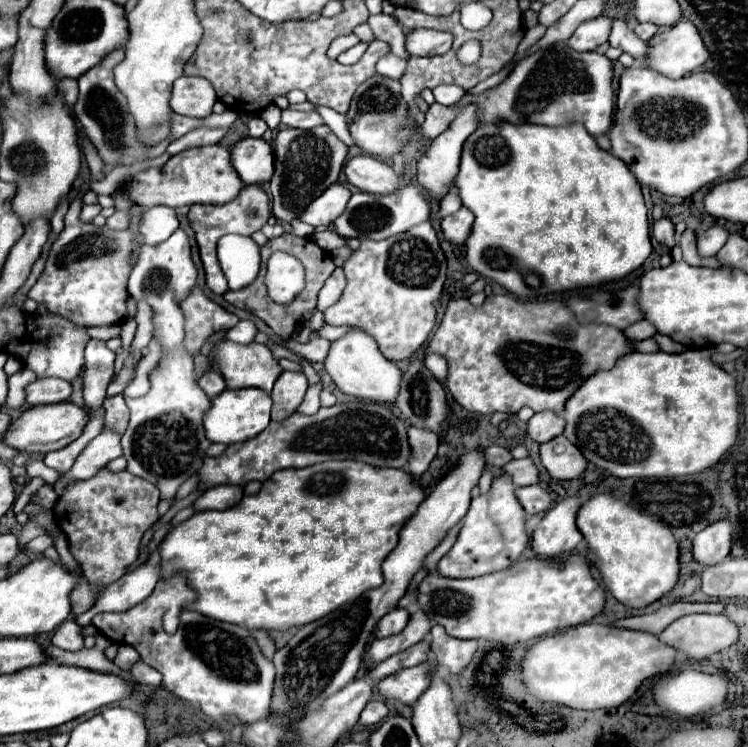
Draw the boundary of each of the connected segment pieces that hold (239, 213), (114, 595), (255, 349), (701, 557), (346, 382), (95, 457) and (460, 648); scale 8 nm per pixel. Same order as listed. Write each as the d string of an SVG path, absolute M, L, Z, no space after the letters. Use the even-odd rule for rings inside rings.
M246 185L240 195L226 203L226 205L192 205L190 207L190 213L188 213L188 219L190 219L190 225L196 233L196 241L198 241L198 247L200 247L200 257L202 257L202 263L204 263L204 269L206 269L206 285L212 293L216 295L222 295L228 291L228 285L226 285L226 277L220 269L220 263L216 261L216 243L222 235L228 235L228 233L240 233L240 235L252 235L254 231L258 231L270 217L270 209L268 209L268 195L260 189L260 185Z
M158 549L154 551L154 555L150 557L148 563L138 565L132 573L126 573L116 583L110 583L110 587L104 589L102 595L98 597L96 605L90 611L86 611L84 615L76 617L76 623L88 625L92 621L92 617L98 613L104 613L104 611L122 613L126 609L132 609L134 605L142 603L154 591L154 587L158 583L156 563L158 563Z
M228 339L218 341L212 351L210 351L210 365L218 365L218 371L222 373L226 387L228 389L244 389L244 387L258 387L264 389L266 393L272 391L272 385L276 377L282 373L278 361L274 359L272 351L266 345L260 343L248 343L248 345L238 345Z
M716 521L702 529L692 543L694 561L702 567L710 567L720 563L732 545L732 527L728 521Z
M350 329L344 337L332 341L328 357L324 359L324 367L336 387L344 391L346 395L370 399L370 401L394 401L400 389L400 377L402 371L384 355L380 355L380 349L376 347L376 341L366 331L360 329Z
M102 429L98 437L94 437L88 447L78 455L72 469L54 485L54 491L60 495L64 485L74 479L88 479L90 475L96 475L96 471L104 465L108 465L112 459L122 455L120 447L120 433L114 433L112 429Z
M434 625L432 631L432 643L430 643L430 651L436 657L436 661L444 667L448 667L450 673L458 675L470 661L472 655L476 653L478 641L476 639L456 639L446 635L444 627Z

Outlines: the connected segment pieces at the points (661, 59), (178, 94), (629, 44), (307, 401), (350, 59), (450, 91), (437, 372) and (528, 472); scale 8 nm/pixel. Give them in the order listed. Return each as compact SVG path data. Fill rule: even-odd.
M680 21L656 33L648 45L652 51L648 51L648 59L644 59L642 65L672 79L692 73L708 59L708 49L690 21Z
M178 77L174 81L170 107L178 115L206 119L216 103L216 93L208 79L202 77Z
M622 19L612 21L612 33L610 33L608 41L612 47L620 47L624 53L630 53L636 61L640 61L648 51L648 45L644 41L640 41L634 35L634 31L628 27L628 23Z
M318 383L318 385L312 385L312 387L308 389L302 405L300 405L296 411L302 413L302 415L312 415L312 413L316 413L316 411L320 409L320 391L322 391L322 385L320 385L320 383Z
M358 43L358 45L350 47L348 51L340 53L340 55L338 55L338 61L340 61L342 65L352 65L352 63L356 63L356 61L364 55L364 51L366 51L366 49L368 49L368 45L366 45L366 43Z
M438 85L438 87L432 89L432 93L434 93L436 103L454 105L464 95L464 89L458 87L458 85Z
M430 353L430 355L426 355L424 363L434 373L434 377L444 385L444 381L446 381L446 359L438 353Z
M528 457L506 463L504 469L502 469L502 473L508 475L516 487L538 483L538 469L534 467L532 459L528 459Z

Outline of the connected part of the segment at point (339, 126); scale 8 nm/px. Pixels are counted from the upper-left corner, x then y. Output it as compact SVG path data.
M314 105L314 109L324 117L326 125L342 139L342 143L346 143L348 147L352 145L352 137L350 137L350 131L348 131L348 123L346 123L346 117L340 115L340 113L334 113L332 109L324 107L324 105Z

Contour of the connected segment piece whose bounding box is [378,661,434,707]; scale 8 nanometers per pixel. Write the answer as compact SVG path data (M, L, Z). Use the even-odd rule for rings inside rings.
M424 661L416 667L410 669L402 669L386 679L382 679L378 683L380 695L384 699L394 699L402 705L414 705L416 699L424 693L424 689L428 689L430 685L430 671L434 669L432 661Z

